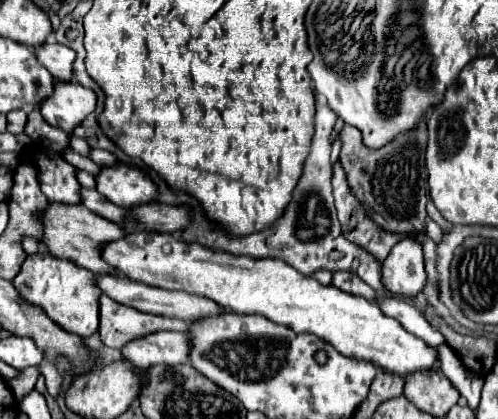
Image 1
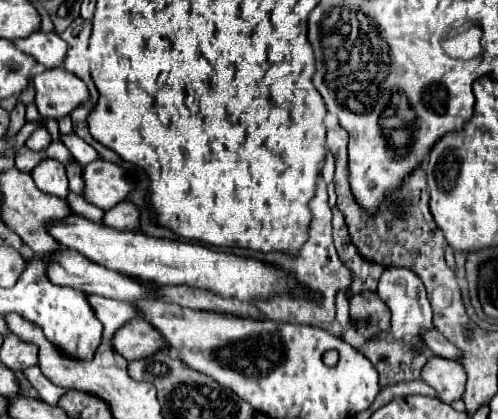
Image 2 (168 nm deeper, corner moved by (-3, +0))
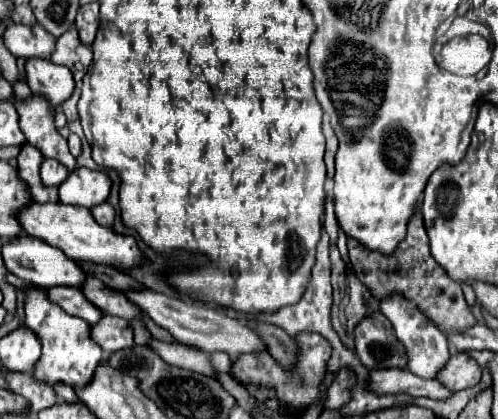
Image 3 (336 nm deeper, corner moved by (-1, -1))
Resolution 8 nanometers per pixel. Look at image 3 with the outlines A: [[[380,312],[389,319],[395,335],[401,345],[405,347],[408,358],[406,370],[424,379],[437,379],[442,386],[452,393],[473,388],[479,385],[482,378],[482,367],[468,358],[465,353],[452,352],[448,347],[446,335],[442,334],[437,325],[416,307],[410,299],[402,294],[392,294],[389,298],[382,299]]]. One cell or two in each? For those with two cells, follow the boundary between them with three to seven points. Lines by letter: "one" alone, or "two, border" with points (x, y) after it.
A: two, border (451, 351), (449, 358), (435, 375), (436, 378)

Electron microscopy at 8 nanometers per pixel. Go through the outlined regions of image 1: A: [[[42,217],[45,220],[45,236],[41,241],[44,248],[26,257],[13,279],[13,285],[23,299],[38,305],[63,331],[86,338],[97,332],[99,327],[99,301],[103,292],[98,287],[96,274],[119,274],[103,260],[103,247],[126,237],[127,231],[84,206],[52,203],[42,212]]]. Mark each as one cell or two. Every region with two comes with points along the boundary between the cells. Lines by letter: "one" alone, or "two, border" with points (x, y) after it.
A: two, border (43, 248), (49, 250), (55, 256), (67, 258), (82, 267), (88, 268), (95, 274)

